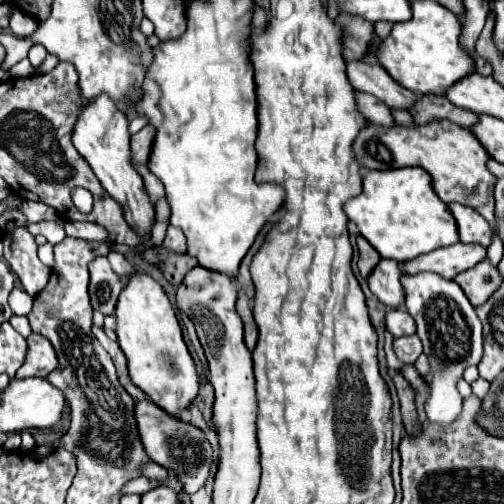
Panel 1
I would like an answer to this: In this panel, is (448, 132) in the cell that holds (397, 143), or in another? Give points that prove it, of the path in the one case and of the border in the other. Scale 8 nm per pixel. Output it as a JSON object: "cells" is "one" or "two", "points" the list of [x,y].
{"cells":"one","points":[[422,143]]}

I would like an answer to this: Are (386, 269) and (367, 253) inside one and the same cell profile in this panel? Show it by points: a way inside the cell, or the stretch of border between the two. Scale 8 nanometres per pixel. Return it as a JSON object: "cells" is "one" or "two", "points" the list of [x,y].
{"cells":"two","points":[[366,278],[369,276],[369,273],[372,271],[372,268],[375,268],[377,266],[377,263],[379,263],[379,261],[382,258]]}

